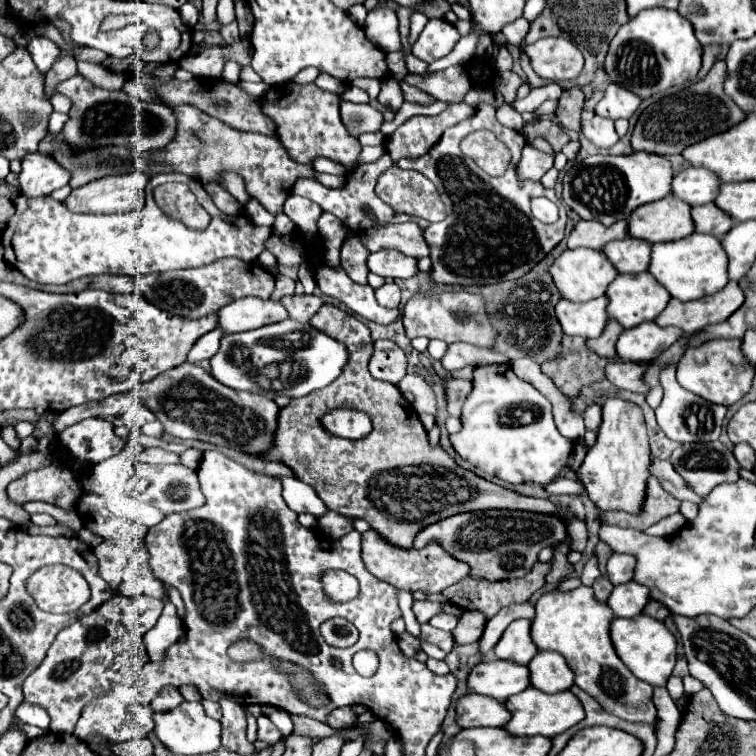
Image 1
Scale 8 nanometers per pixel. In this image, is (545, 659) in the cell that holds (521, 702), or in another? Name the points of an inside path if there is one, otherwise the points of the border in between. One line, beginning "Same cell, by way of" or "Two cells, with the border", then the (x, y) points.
Two cells, with the border (531, 686), (535, 687), (536, 689), (539, 689), (540, 691), (543, 691), (544, 693), (549, 694), (556, 694), (560, 691), (570, 690)

